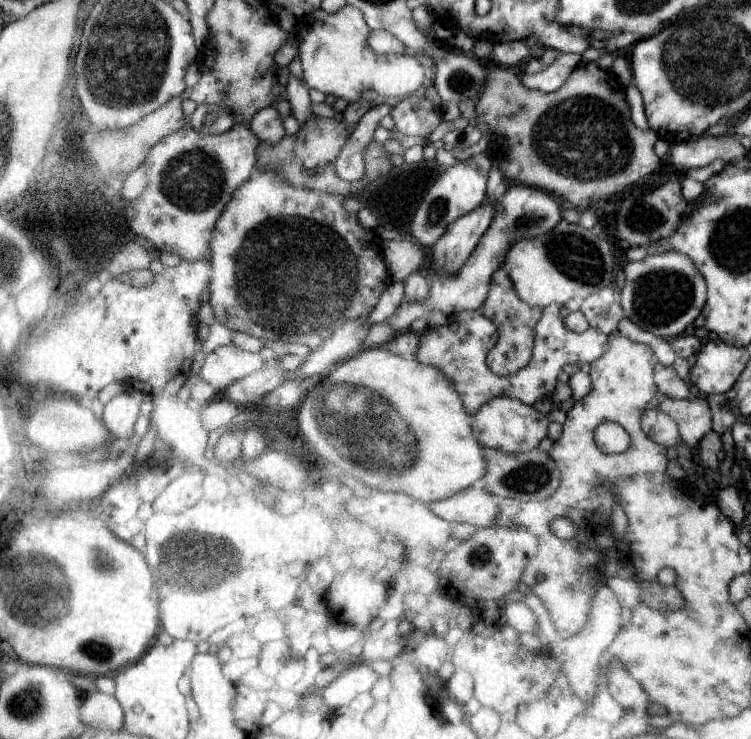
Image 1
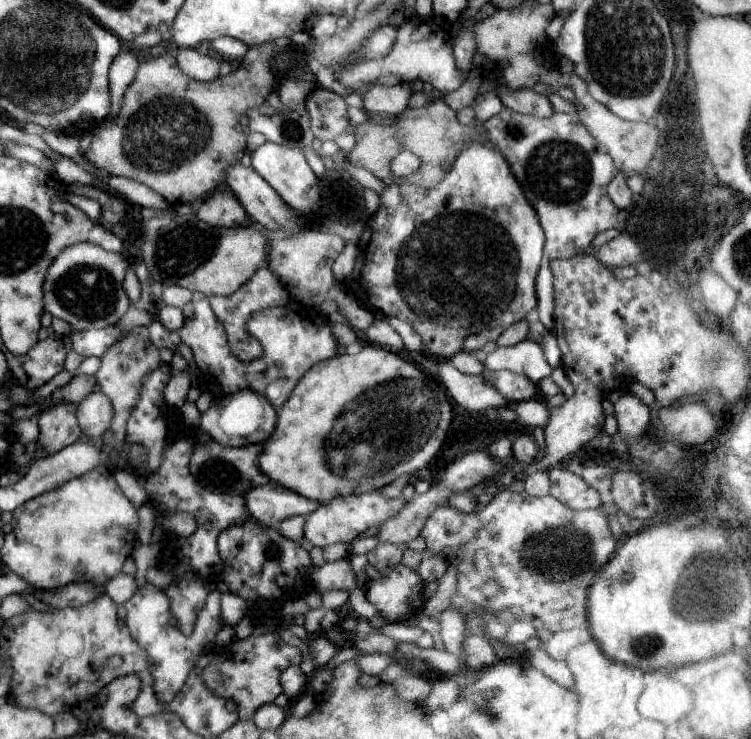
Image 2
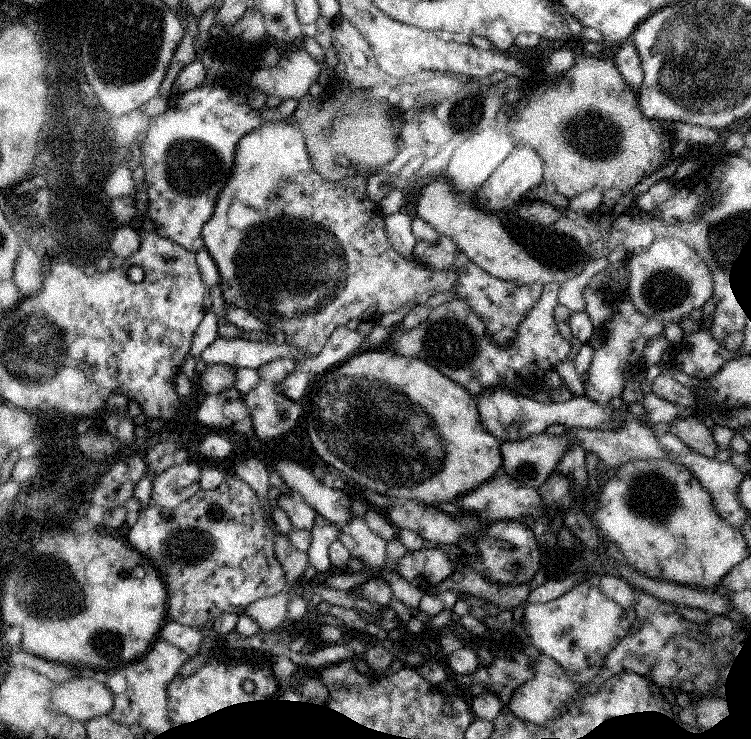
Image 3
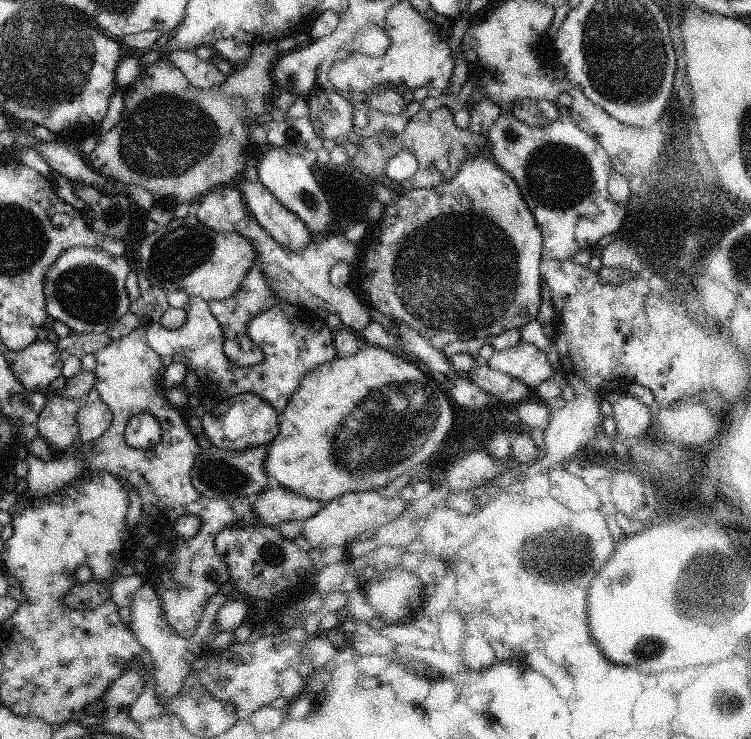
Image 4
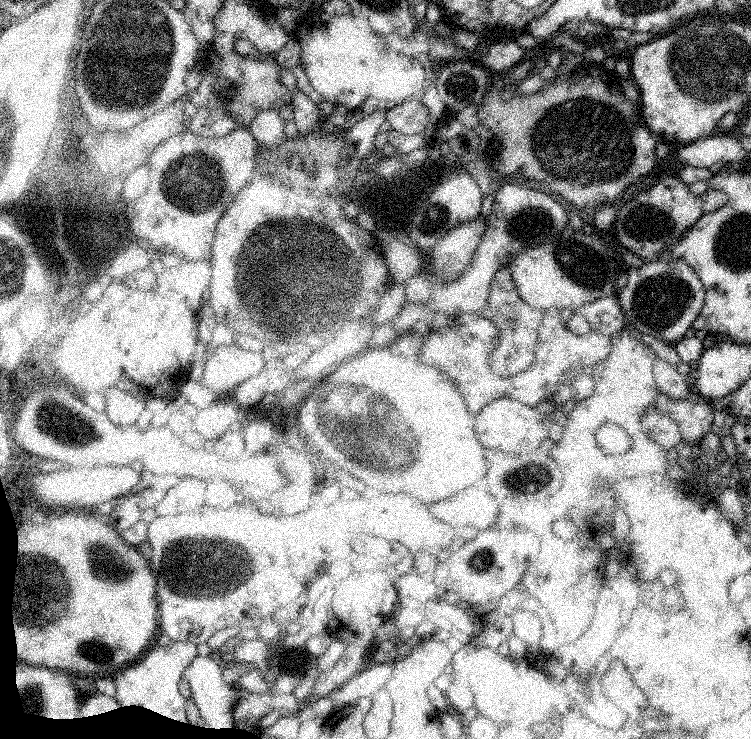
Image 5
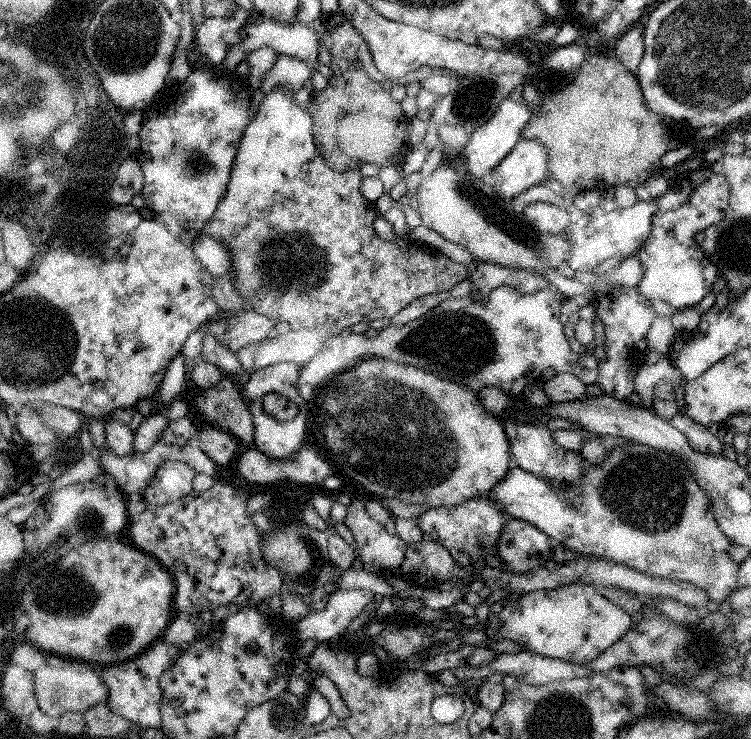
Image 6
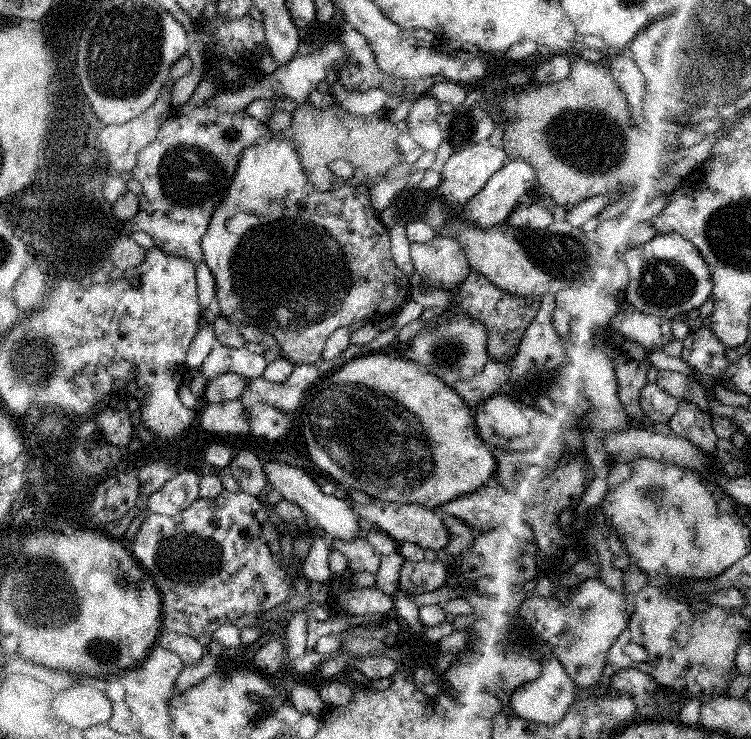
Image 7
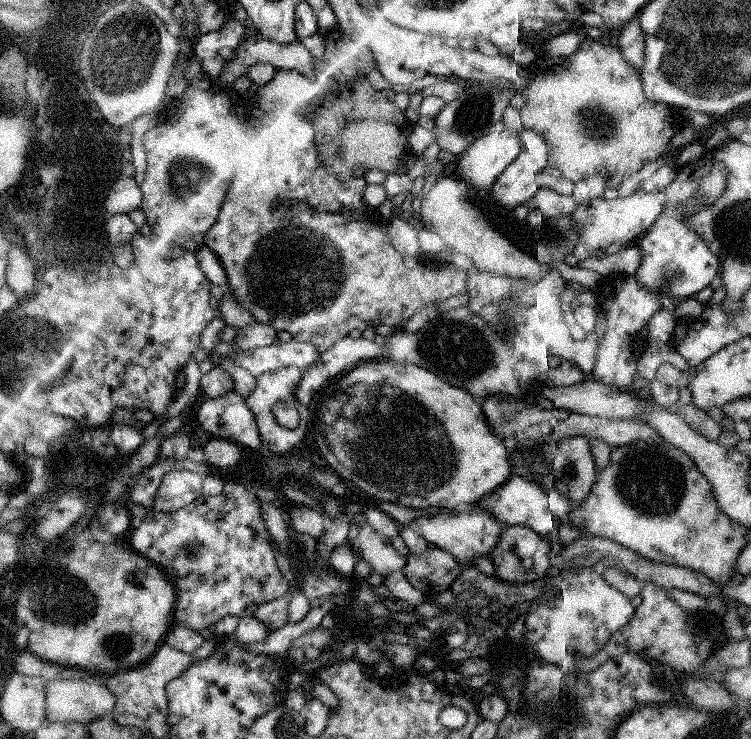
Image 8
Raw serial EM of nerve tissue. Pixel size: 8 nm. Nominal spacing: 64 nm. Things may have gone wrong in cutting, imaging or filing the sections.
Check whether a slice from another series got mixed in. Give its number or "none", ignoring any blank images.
none

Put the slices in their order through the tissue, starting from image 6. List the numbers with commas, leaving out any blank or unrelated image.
6, 8, 3, 7, 2, 4, 1, 5

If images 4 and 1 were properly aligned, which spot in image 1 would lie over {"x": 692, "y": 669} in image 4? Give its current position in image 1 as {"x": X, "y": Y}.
{"x": 58, "y": 669}

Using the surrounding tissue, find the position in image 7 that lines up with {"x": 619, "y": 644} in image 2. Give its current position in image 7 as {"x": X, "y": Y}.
{"x": 129, "y": 650}

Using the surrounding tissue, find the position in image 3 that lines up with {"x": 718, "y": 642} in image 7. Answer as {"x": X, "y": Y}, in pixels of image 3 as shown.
{"x": 716, "y": 648}

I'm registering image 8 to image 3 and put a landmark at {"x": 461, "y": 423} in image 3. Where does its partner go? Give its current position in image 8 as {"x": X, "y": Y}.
{"x": 465, "y": 429}

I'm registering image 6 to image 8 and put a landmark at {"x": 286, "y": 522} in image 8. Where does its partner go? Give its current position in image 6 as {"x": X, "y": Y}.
{"x": 282, "y": 516}

